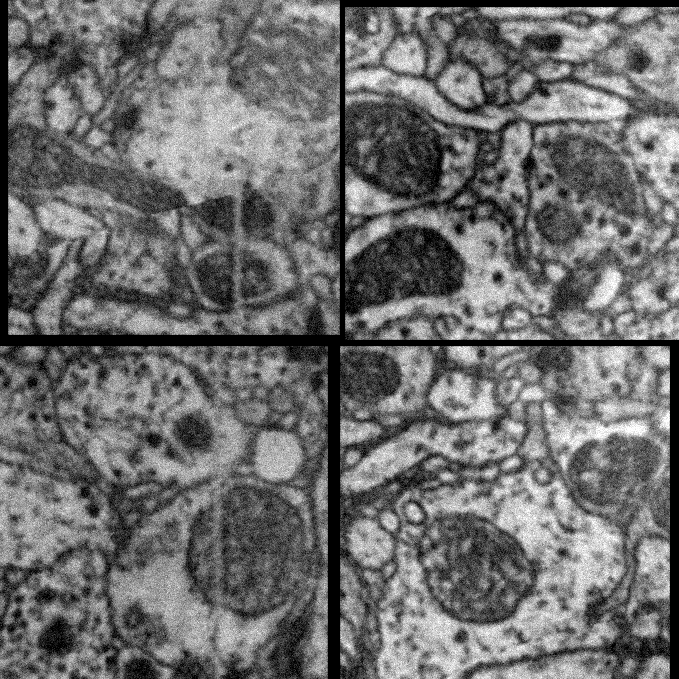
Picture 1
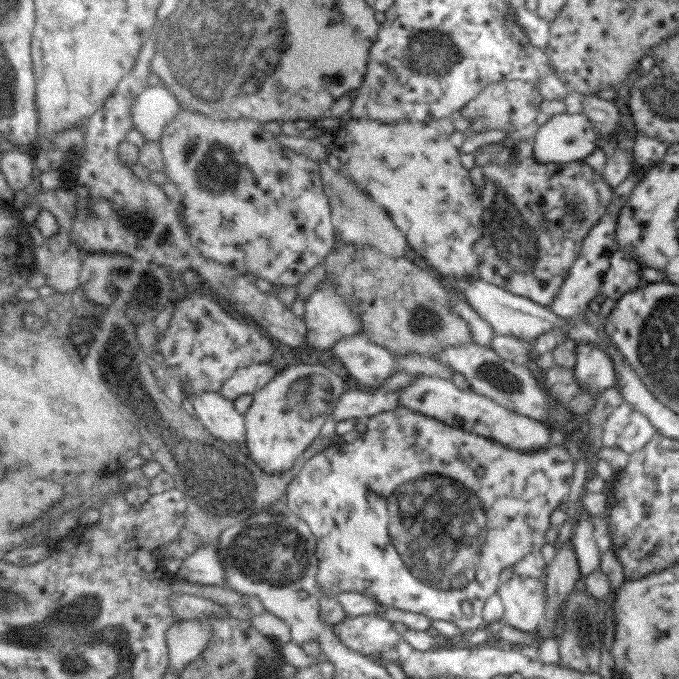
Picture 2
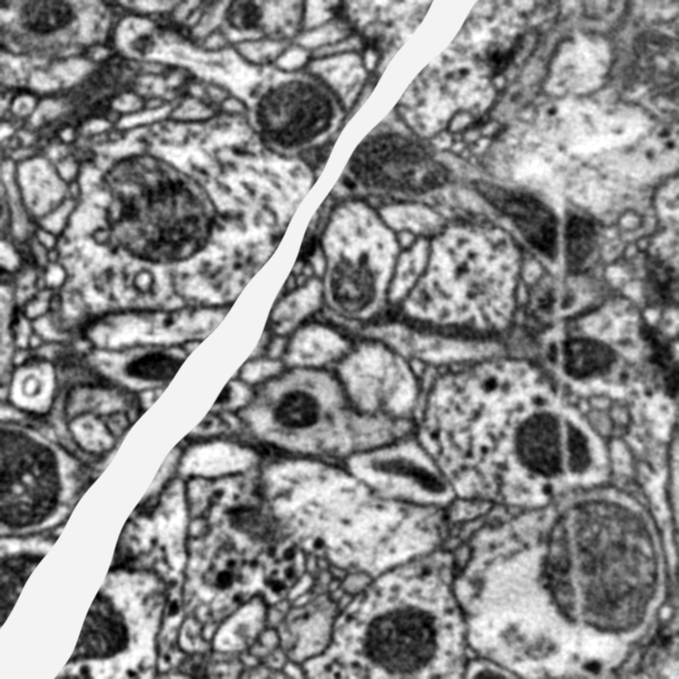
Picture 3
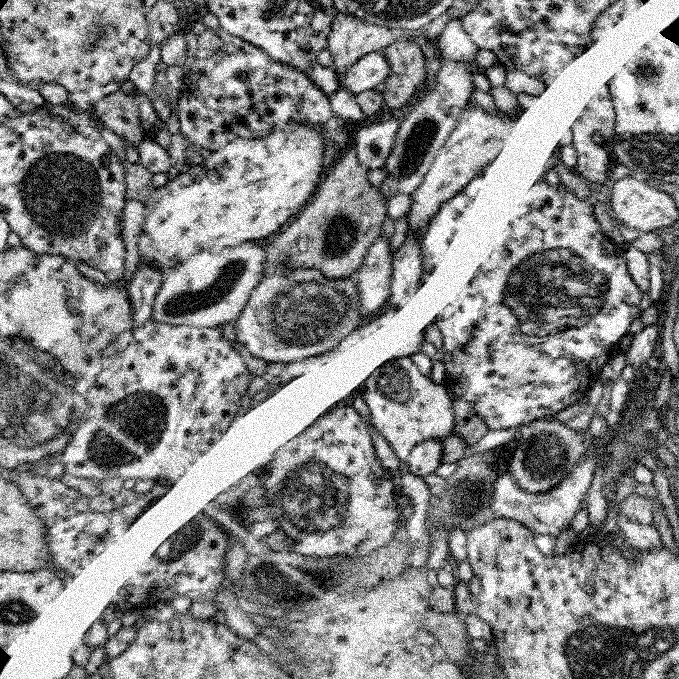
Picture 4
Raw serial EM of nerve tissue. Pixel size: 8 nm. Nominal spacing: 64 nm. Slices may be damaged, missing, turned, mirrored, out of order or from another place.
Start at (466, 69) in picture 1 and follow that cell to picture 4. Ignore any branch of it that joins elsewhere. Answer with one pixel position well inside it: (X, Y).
(373, 69)

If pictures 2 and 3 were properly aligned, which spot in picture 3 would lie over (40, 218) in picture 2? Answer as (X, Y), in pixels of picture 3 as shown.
(666, 311)

